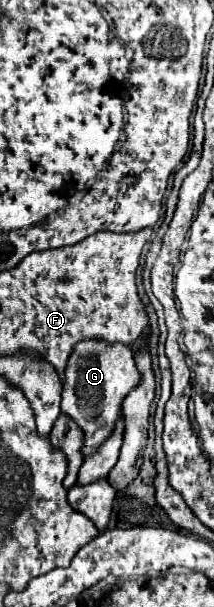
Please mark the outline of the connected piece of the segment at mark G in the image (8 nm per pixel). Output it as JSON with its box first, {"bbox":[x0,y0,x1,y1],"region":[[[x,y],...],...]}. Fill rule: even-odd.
{"bbox":[61,341,139,457],"region":[[[79,341],[73,347],[73,357],[69,357],[65,367],[61,411],[85,431],[85,445],[81,449],[85,457],[91,455],[105,441],[105,437],[111,435],[121,401],[137,385],[137,381],[139,373],[133,363],[131,349],[123,347],[123,343]]]}

